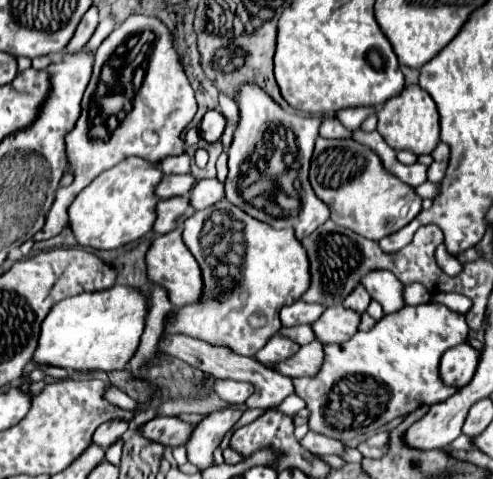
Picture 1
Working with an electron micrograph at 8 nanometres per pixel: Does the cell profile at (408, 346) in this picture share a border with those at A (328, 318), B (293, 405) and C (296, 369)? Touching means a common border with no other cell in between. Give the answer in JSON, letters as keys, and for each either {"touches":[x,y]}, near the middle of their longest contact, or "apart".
{"A":{"touches":[341,342]},"B":{"touches":[301,398]},"C":{"touches":[319,369]}}

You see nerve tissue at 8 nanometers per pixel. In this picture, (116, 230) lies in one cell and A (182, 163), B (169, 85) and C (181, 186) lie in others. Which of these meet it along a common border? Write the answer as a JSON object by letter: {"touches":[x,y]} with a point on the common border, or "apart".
{"A":{"touches":[160,169]},"B":{"touches":[102,172]},"C":{"touches":[155,187]}}

